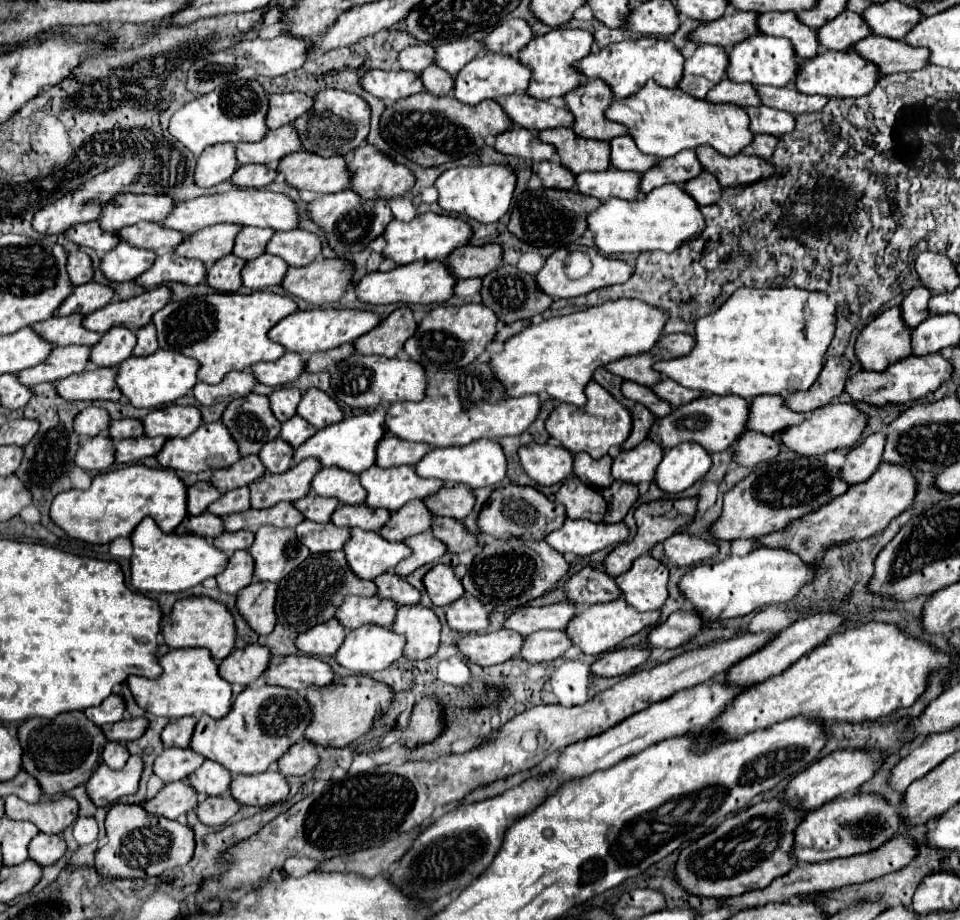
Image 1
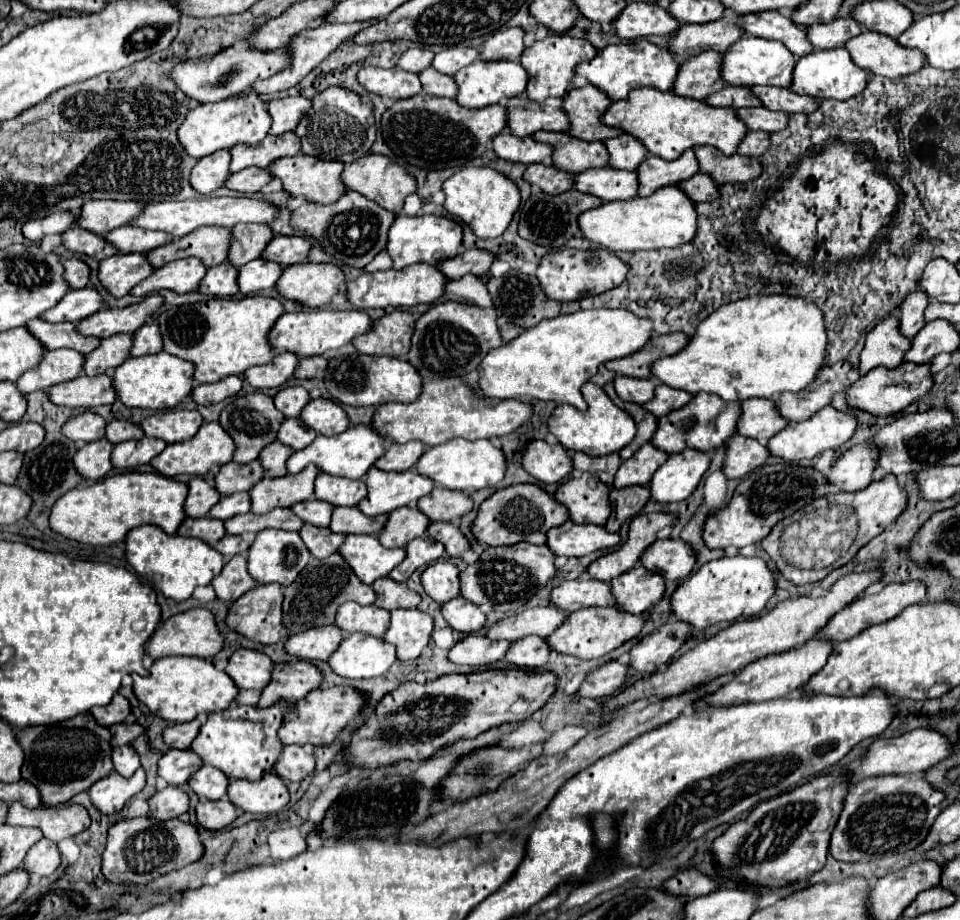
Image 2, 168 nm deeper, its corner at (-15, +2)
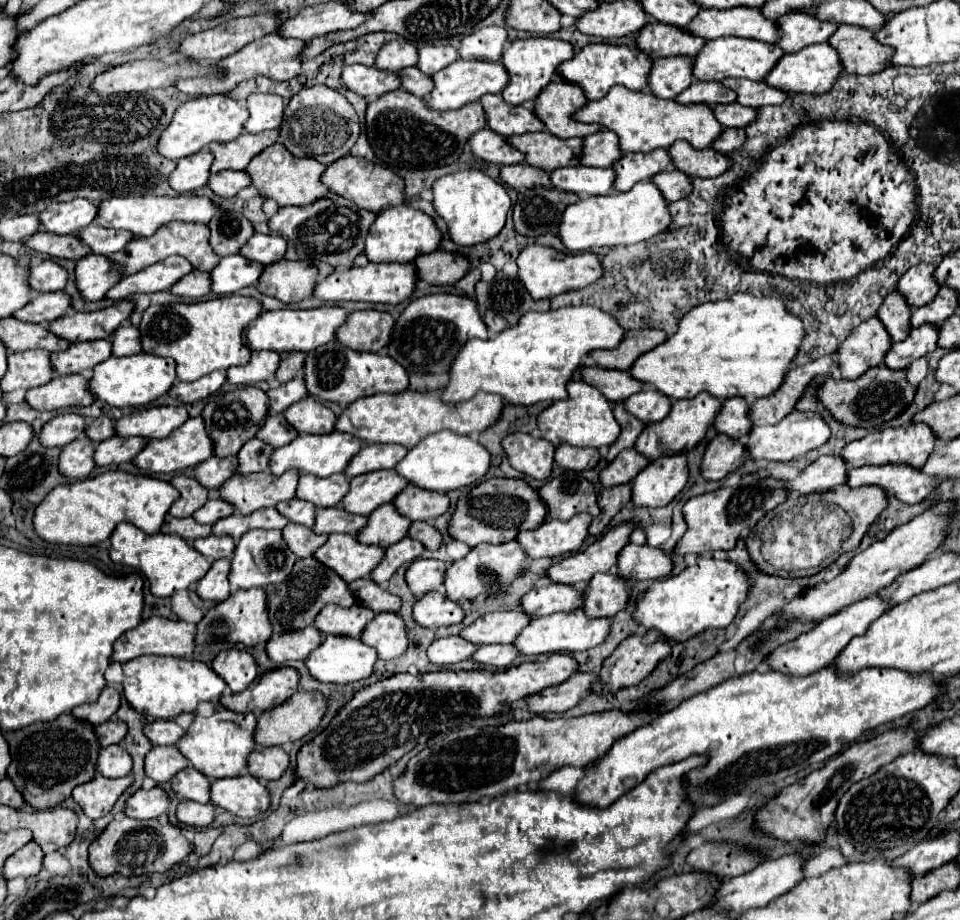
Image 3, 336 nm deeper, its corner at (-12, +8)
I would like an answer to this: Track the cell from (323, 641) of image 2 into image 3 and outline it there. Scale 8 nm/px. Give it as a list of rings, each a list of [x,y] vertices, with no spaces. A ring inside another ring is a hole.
[[[309,626],[297,632],[283,632],[271,636],[265,644],[265,652],[275,666],[283,666],[289,660],[305,660],[305,656],[309,656],[309,652],[317,648],[321,640],[323,636],[317,632],[317,628]]]

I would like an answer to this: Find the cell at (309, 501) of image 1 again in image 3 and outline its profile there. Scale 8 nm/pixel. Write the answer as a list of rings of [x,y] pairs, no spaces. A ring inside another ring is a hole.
[[[287,500],[287,502],[279,502],[275,506],[277,512],[281,512],[281,516],[285,516],[289,522],[295,522],[295,524],[303,524],[307,528],[313,526],[313,516],[315,516],[315,508],[313,504],[305,504],[303,500]]]

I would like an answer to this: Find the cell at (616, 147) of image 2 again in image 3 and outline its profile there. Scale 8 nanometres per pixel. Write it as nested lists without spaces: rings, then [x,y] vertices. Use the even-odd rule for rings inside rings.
[[[599,130],[597,134],[583,138],[583,150],[579,158],[581,166],[609,168],[617,158],[621,158],[621,152],[617,152],[617,138],[613,132]]]

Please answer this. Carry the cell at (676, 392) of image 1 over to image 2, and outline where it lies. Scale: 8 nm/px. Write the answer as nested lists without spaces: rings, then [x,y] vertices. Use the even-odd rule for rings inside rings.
[[[656,384],[656,396],[652,402],[644,404],[646,410],[650,410],[654,416],[662,418],[664,414],[672,412],[672,410],[678,410],[682,406],[686,406],[688,402],[692,400],[692,394],[684,392],[684,390],[676,390],[676,388],[670,388],[666,384]]]

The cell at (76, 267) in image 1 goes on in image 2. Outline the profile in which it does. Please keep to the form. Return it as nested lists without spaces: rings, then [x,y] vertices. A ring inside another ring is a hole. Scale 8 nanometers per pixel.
[[[68,258],[64,260],[64,268],[66,268],[64,278],[68,278],[68,284],[72,288],[84,288],[88,284],[90,266],[86,262],[82,262],[80,258]]]

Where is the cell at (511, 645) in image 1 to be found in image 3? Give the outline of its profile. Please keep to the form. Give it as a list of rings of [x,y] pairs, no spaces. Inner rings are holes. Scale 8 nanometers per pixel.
[[[447,636],[437,638],[427,648],[427,658],[431,664],[455,664],[469,658],[469,652],[473,652],[473,644],[465,644],[465,640],[459,640],[459,636]]]

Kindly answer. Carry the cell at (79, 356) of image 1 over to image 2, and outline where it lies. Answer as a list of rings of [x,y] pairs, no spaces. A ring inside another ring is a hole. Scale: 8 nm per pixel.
[[[50,350],[44,356],[44,362],[36,370],[28,370],[16,380],[22,394],[30,394],[34,390],[48,390],[54,384],[72,380],[76,376],[84,374],[84,354],[78,354],[76,350]]]

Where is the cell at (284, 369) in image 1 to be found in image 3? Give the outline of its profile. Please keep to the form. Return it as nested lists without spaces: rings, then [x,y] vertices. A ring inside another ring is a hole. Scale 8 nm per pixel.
[[[251,352],[251,360],[245,366],[233,366],[227,370],[227,382],[235,386],[247,386],[267,380],[275,374],[279,364],[277,352]]]

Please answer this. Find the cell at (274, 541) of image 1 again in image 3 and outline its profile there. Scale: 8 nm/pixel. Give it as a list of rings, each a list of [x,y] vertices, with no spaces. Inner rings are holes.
[[[245,532],[241,540],[235,546],[233,558],[231,558],[231,572],[229,572],[229,584],[231,588],[249,590],[249,588],[265,588],[269,584],[279,584],[285,580],[295,564],[293,552],[285,548],[281,540],[281,532]]]

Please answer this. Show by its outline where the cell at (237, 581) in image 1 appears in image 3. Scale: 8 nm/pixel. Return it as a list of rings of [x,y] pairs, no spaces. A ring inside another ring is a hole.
[[[229,560],[213,562],[209,572],[197,584],[199,598],[213,600],[213,602],[223,602],[231,592],[227,576],[229,576]]]

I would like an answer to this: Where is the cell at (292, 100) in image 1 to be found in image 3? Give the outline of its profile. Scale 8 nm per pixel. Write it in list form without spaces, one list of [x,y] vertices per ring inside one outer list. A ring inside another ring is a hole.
[[[249,94],[245,108],[249,110],[249,120],[243,124],[245,132],[259,134],[281,126],[285,100],[273,94]]]

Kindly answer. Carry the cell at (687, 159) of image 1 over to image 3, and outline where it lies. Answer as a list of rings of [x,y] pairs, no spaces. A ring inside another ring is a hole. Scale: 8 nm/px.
[[[653,150],[653,152],[631,152],[623,154],[615,164],[615,192],[625,192],[633,188],[633,184],[641,180],[649,180],[657,172],[665,170],[671,164],[667,150]]]

